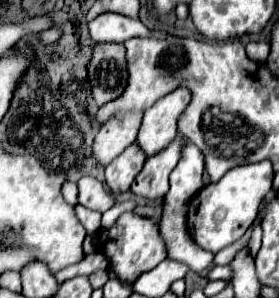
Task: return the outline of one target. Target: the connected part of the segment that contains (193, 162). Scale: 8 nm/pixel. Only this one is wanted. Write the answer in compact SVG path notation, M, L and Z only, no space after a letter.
M187 140L187 146L183 150L183 158L177 164L177 168L171 174L171 188L165 196L163 202L163 218L161 218L161 236L167 244L167 252L171 260L183 262L187 264L193 272L201 272L205 270L211 262L213 262L213 254L201 250L187 232L187 212L189 212L189 198L193 198L193 194L197 194L197 190L201 190L203 184L203 154L201 150L197 150L197 146L193 146L193 142Z

